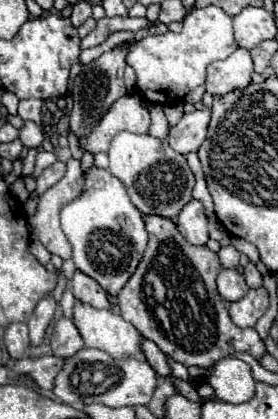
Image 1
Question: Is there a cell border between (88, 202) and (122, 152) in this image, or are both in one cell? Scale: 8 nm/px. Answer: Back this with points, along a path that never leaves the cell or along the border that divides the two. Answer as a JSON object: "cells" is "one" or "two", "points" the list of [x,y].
{"cells":"two","points":[[107,169],[112,176],[115,176],[124,184],[132,204],[143,215]]}

